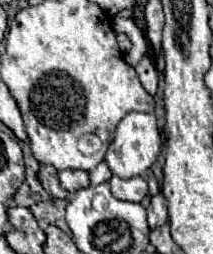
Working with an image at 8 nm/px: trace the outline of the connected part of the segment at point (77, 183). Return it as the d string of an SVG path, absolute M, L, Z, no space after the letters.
M63 169L63 171L59 171L59 181L61 181L63 189L67 189L69 193L73 193L73 191L83 189L83 187L89 185L89 175L87 175L87 171Z

